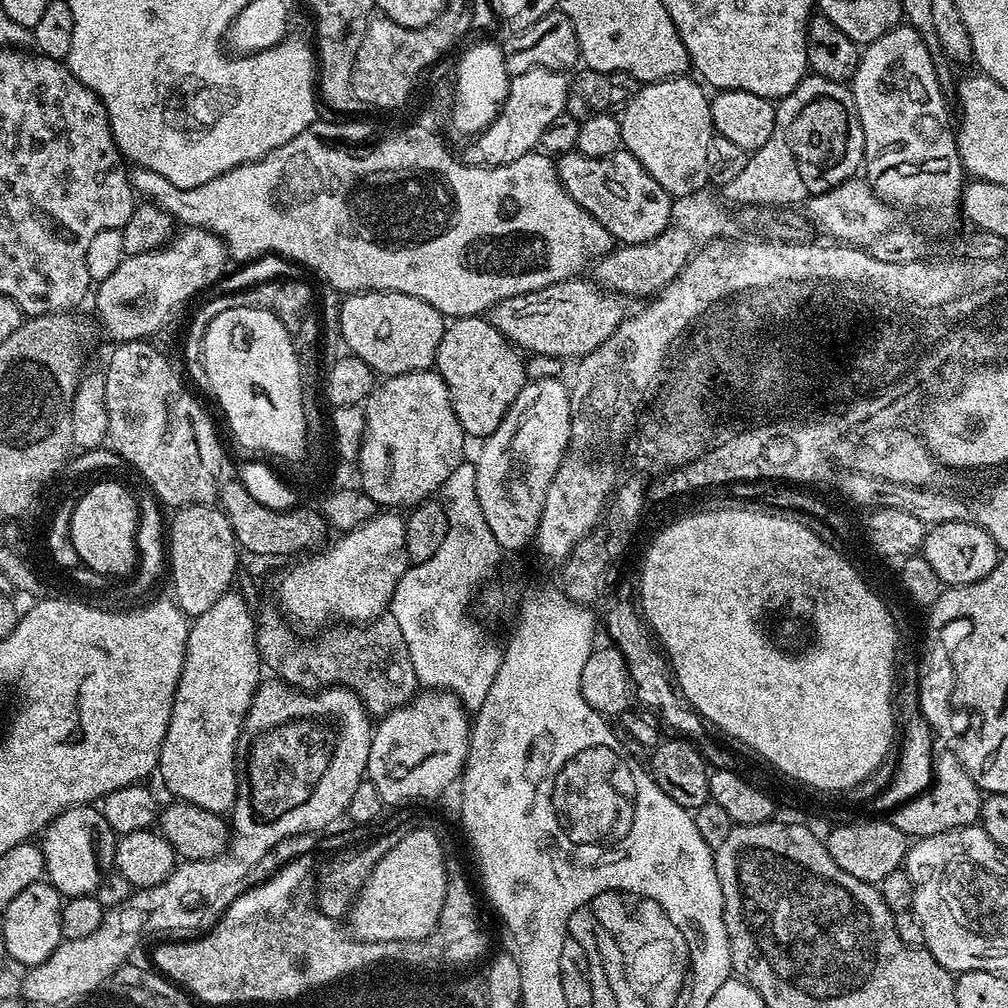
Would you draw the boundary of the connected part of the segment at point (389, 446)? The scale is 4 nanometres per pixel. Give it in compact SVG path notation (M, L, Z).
M435 370L381 379L363 405L364 441L360 443L359 487L377 506L408 510L435 497L465 459L466 433L454 414L446 382Z

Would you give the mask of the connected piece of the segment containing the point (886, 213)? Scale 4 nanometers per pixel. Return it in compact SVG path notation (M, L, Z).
M853 178L834 186L828 192L811 197L807 201L808 216L833 241L844 245L868 246L880 234L886 233L888 223L894 219L893 207L877 199L867 179Z

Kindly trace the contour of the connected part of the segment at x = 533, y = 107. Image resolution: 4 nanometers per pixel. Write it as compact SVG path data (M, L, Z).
M536 68L533 72L511 77L505 104L492 124L475 137L476 144L469 146L468 156L466 155L467 163L478 164L481 168L493 168L514 162L525 156L527 152L533 151L540 143L542 130L546 130L546 126L550 126L550 122L554 122L554 118L558 118L558 114L562 114L567 109L569 83L569 77L564 72L555 72L545 68Z

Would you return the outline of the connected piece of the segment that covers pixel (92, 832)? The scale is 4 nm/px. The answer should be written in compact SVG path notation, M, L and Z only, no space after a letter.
M80 804L76 808L67 808L48 823L42 833L42 839L44 841L40 840L38 845L44 854L46 880L59 890L61 897L93 895L100 881L104 879L106 870L113 867L118 836L100 813L99 807Z

